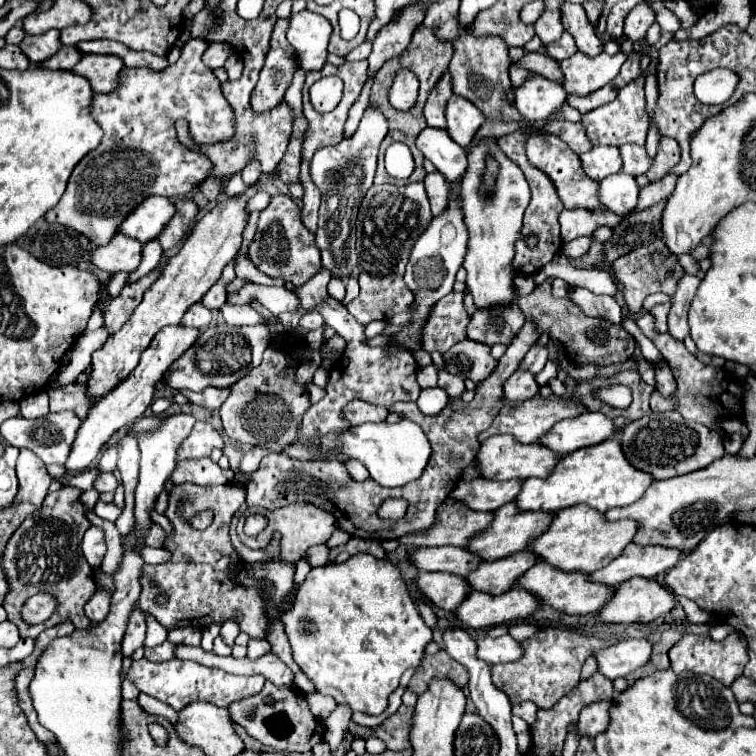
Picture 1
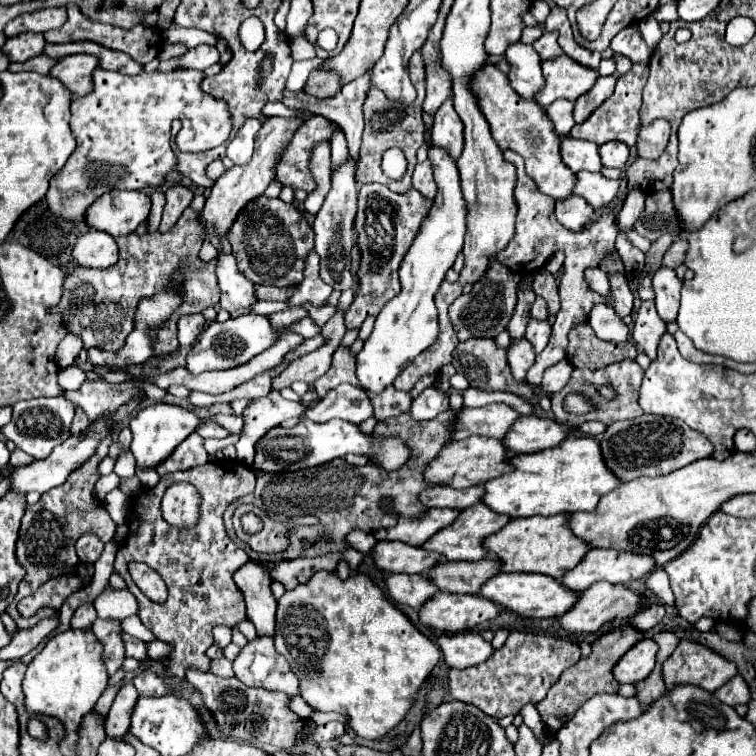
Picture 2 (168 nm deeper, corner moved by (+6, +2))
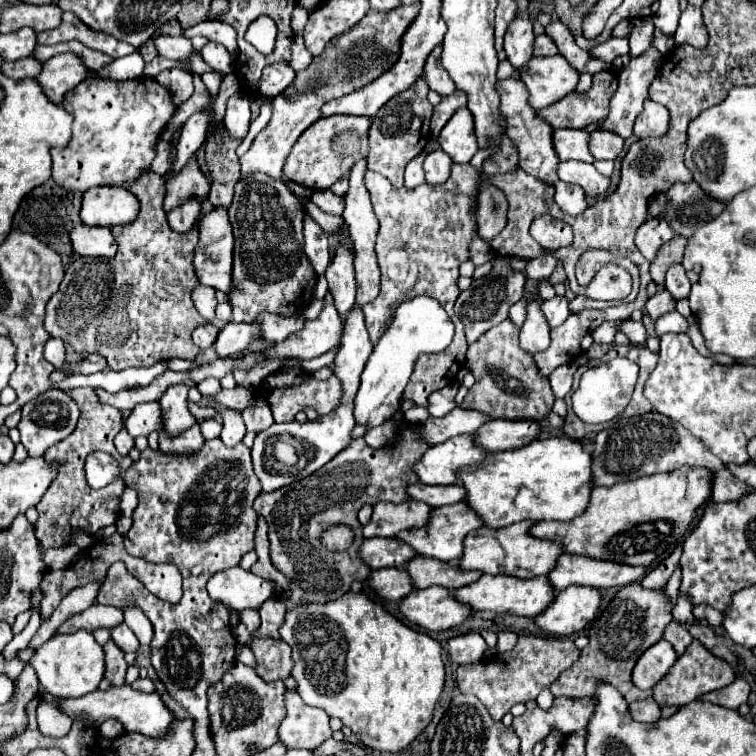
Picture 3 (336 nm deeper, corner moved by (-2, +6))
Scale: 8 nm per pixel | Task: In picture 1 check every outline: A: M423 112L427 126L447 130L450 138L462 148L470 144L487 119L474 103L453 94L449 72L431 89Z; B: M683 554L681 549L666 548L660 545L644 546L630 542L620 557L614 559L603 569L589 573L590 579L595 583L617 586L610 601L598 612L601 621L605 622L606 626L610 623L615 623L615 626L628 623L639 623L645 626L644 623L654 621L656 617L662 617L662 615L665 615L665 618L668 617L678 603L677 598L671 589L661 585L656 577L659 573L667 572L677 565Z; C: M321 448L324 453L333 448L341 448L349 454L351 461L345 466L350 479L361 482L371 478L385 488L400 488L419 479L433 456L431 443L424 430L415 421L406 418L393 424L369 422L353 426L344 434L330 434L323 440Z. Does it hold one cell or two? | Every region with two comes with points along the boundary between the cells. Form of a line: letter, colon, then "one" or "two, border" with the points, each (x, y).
A: two, border (452, 93), (445, 107), (446, 129)
B: two, border (655, 578), (640, 575), (633, 576), (617, 586)
C: two, border (351, 458), (355, 458), (367, 470), (369, 477)

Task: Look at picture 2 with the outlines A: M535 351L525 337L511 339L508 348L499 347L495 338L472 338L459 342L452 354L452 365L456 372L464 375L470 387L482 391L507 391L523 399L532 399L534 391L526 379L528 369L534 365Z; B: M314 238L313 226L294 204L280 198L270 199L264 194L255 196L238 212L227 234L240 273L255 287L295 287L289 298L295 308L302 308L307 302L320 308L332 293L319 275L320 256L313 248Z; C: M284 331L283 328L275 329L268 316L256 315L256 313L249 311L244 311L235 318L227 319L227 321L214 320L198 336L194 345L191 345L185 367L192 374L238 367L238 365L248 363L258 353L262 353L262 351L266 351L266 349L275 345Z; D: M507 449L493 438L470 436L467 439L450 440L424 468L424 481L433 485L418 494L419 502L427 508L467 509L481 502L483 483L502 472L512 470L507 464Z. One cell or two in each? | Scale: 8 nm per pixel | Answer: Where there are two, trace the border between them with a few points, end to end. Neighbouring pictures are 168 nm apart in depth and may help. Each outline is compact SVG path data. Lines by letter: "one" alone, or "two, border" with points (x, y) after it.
A: two, border (507, 348), (506, 358), (511, 374), (516, 379), (524, 381)
B: two, border (312, 247), (306, 253), (302, 267), (303, 279), (295, 288)
C: one
D: two, border (482, 485), (473, 484), (461, 489), (442, 484), (433, 486)

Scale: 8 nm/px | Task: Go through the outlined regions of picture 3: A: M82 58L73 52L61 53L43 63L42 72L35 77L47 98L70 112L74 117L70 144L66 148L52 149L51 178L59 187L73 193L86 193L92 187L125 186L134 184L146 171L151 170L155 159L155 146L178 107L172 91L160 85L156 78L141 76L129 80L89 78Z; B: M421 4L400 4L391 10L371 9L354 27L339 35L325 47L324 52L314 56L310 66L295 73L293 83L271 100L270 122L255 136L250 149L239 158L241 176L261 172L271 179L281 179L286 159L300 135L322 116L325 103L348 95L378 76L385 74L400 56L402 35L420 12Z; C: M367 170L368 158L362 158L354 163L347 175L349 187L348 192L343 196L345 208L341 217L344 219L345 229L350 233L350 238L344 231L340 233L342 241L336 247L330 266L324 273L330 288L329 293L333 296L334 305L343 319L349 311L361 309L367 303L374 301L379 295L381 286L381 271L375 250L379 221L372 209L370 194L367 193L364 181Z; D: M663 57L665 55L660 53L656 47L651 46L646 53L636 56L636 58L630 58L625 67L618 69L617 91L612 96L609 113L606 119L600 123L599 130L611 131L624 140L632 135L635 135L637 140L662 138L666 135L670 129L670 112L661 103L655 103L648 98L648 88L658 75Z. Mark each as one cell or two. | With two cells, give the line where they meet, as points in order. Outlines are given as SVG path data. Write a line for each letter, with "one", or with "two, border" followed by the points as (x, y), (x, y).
A: two, border (88, 78), (84, 78), (72, 88), (64, 96), (61, 104)
B: one
C: two, border (350, 237), (354, 253), (353, 266), (356, 282), (356, 294), (351, 309)
D: two, border (648, 99), (643, 103), (642, 110), (634, 122), (632, 127), (633, 134)

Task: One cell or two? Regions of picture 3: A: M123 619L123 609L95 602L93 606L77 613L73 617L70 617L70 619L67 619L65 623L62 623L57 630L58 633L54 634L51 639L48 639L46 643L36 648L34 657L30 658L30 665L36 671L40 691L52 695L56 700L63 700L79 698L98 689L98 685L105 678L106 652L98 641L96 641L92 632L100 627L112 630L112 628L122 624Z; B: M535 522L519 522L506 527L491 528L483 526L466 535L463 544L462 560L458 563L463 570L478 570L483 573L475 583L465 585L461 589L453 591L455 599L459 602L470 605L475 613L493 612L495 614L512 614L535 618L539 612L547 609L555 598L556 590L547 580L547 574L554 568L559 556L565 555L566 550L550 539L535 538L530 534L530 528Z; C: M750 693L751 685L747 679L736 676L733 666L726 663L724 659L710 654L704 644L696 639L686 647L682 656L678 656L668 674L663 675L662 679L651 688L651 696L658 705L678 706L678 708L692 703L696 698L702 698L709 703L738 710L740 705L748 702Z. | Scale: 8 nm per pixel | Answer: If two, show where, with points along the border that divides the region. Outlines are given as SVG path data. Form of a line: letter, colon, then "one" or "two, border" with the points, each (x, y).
A: two, border (91, 632), (79, 629), (73, 632), (58, 633)
B: two, border (483, 574), (503, 573), (519, 578), (529, 578), (541, 574), (546, 576)
C: two, border (737, 678), (726, 686), (710, 690), (700, 697)

